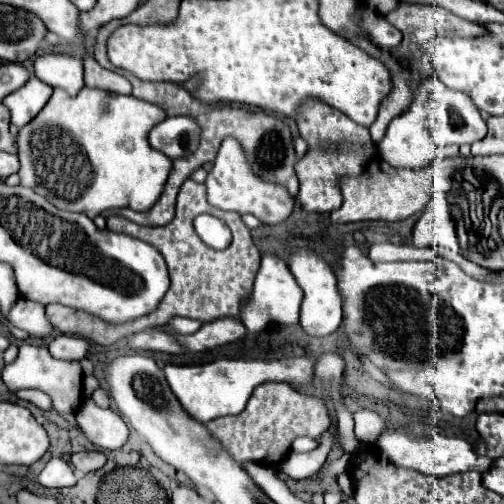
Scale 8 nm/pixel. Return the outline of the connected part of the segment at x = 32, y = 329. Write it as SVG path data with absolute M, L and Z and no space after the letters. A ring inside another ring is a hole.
M18 299L18 303L10 309L6 315L6 321L16 325L18 329L28 331L32 337L44 337L46 333L52 331L52 325L48 323L44 315L44 307L40 303L32 303L28 299Z

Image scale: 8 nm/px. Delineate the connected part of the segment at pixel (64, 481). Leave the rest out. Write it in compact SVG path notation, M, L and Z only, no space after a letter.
M52 457L46 467L42 469L42 473L38 475L38 483L46 489L60 489L60 487L72 487L76 485L76 477L74 477L74 469L58 459L58 457Z

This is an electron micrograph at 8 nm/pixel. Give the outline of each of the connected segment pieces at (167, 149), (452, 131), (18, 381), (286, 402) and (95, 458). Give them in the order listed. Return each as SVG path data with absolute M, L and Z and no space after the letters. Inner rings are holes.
M168 117L148 133L148 143L152 149L162 151L170 159L180 155L190 155L198 147L200 129L194 119L188 117Z
M436 75L424 83L416 85L414 101L406 113L396 117L386 131L386 137L378 143L380 159L398 169L418 169L428 167L440 151L451 155L452 148L460 145L472 145L474 141L484 139L486 123L474 103L460 91L448 91Z
M22 343L18 357L8 363L2 371L2 381L10 391L18 389L40 389L52 399L52 409L58 413L74 413L82 403L82 369L78 361L56 359L46 347Z
M266 381L252 391L246 409L240 415L210 421L206 427L212 433L212 437L222 443L222 447L230 453L232 459L240 463L254 461L268 467L276 467L286 459L290 445L296 437L306 435L318 439L320 433L330 429L330 425L332 419L328 415L324 399L300 393L288 383Z
M80 451L80 453L72 455L72 467L80 475L98 471L104 467L104 463L106 463L106 455L100 451Z

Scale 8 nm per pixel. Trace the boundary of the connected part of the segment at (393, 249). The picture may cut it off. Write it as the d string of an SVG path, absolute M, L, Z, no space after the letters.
M380 243L370 247L372 261L410 261L410 245L394 245L394 243Z

